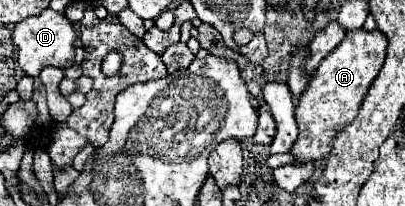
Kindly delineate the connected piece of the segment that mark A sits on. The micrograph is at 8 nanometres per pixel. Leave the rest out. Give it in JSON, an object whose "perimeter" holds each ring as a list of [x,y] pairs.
{"perimeter":[[[356,30],[348,32],[344,40],[322,60],[318,70],[312,74],[306,90],[300,94],[296,104],[296,122],[298,122],[298,138],[292,146],[292,156],[296,164],[316,162],[326,158],[332,150],[332,140],[346,122],[352,122],[362,106],[362,98],[366,96],[370,84],[380,72],[386,56],[386,38],[378,30],[366,32]]]}

